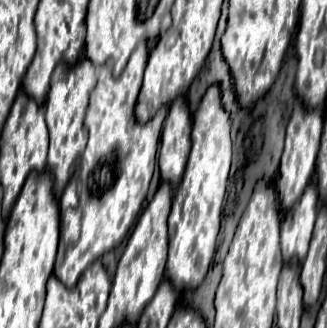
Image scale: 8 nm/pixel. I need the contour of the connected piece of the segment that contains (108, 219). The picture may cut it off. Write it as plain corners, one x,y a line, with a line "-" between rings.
138,43
122,75
118,79
102,79
100,71
98,83
90,95
90,107
86,115
86,127
90,133
88,145
82,153
78,171
72,175
60,199
62,211
68,207
76,207
82,211
82,227
76,245
68,249
62,259
62,265
60,261
56,261
54,265
54,275
66,287
74,287
74,283
78,283
82,271
86,271
90,263
94,263
104,253
116,249
122,243
142,207
142,201
146,199
156,165
158,139
166,117
166,107
160,107
158,115
154,115
154,119
144,125
140,125
134,117
134,107
140,93
146,61
146,43

